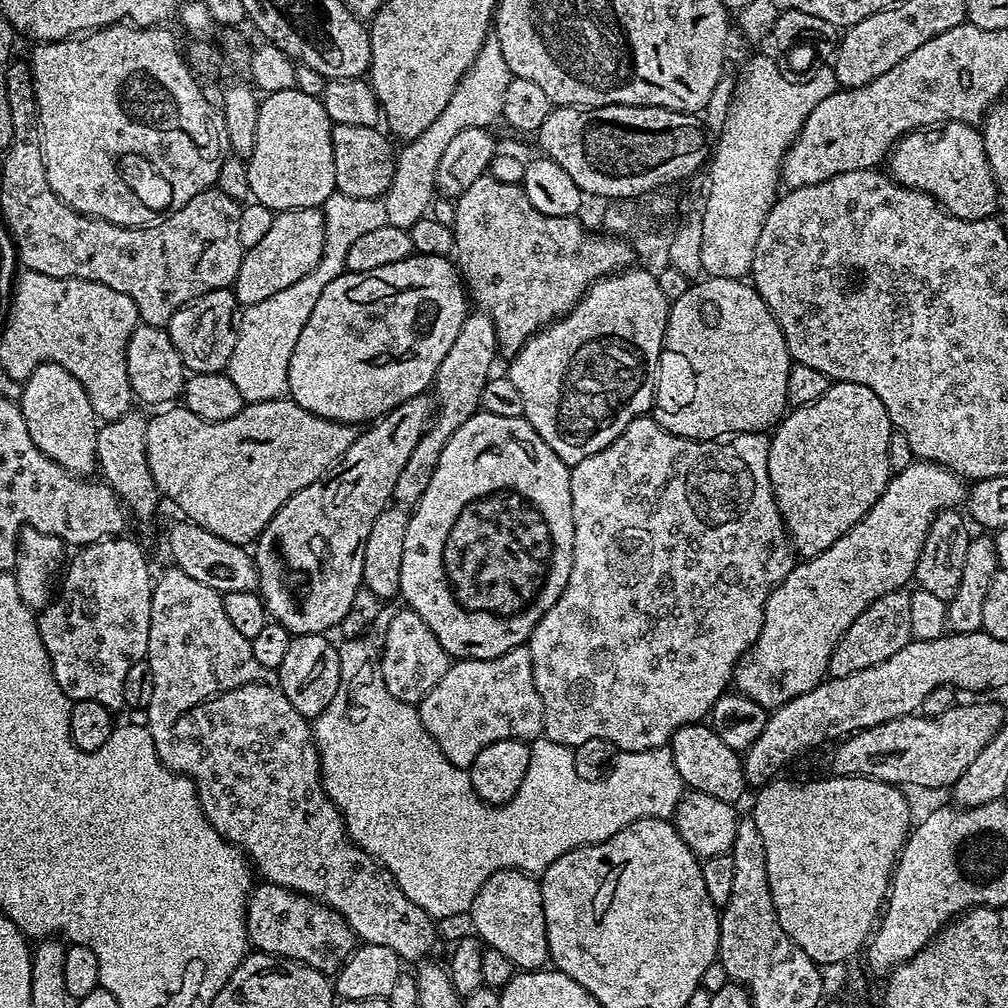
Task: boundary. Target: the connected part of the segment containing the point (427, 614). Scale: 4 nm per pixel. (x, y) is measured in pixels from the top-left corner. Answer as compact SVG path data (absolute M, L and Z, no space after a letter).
M478 410L466 422L462 422L462 426L458 430L454 430L450 442L446 442L446 446L442 450L442 458L438 458L438 466L434 470L434 478L430 478L430 486L426 486L426 494L422 494L422 498L414 506L414 511L409 515L406 542L402 550L402 582L400 583L400 596L404 600L403 603L411 608L412 611L418 613L422 618L422 622L426 622L426 626L430 626L434 638L438 638L438 642L442 642L442 646L448 652L449 657L456 660L489 660L490 658L498 658L515 648L527 645L529 638L532 636L532 631L536 629L538 622L546 614L546 610L550 610L550 606L554 606L554 602L558 602L558 598L570 578L572 551L574 550L574 514L572 513L572 499L570 498L571 477L569 465L564 464L562 458L558 458L558 454L554 454L554 450L550 450L550 446L546 446L546 442L542 442L542 438L538 438L536 431L528 425L523 416L501 418L499 414L490 414L489 412Z

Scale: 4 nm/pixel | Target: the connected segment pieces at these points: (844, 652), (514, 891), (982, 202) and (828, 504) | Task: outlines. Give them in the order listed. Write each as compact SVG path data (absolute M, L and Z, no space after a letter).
M896 588L892 592L882 594L854 622L850 622L842 638L834 646L834 654L828 663L828 676L845 676L858 674L858 670L866 670L870 666L878 666L878 662L886 662L913 639L910 626L910 600L912 592L904 588Z
M503 868L490 874L474 898L471 916L472 924L476 927L475 935L487 947L506 954L513 969L540 970L549 963L542 890L535 875L519 872L516 868Z
M949 120L935 130L910 132L892 149L886 168L893 180L928 193L951 216L963 220L986 220L997 215L996 178L979 127Z
M854 382L833 383L818 402L792 408L775 425L768 442L770 486L776 495L778 510L784 515L788 539L801 557L811 558L834 546L834 542L838 542L838 538L849 532L874 506L874 502L878 502L894 472L892 460L888 457L888 443L892 436L892 420L878 394Z

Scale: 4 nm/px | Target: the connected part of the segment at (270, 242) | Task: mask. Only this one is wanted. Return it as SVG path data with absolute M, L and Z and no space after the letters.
M319 207L277 211L272 223L270 223L270 230L259 239L256 246L247 249L244 253L242 266L238 270L234 285L237 302L241 306L257 304L270 294L278 294L278 290L286 290L286 286L294 286L294 282L298 282L298 278L310 274L310 270L314 270L314 266L318 266L323 253L324 213Z

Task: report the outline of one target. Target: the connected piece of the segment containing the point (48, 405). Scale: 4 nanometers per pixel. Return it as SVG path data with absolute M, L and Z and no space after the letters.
M39 364L23 381L18 403L26 418L26 430L30 430L30 438L34 438L34 446L38 446L46 458L81 478L91 477L91 472L97 471L98 421L82 382L78 382L70 370L57 364Z

